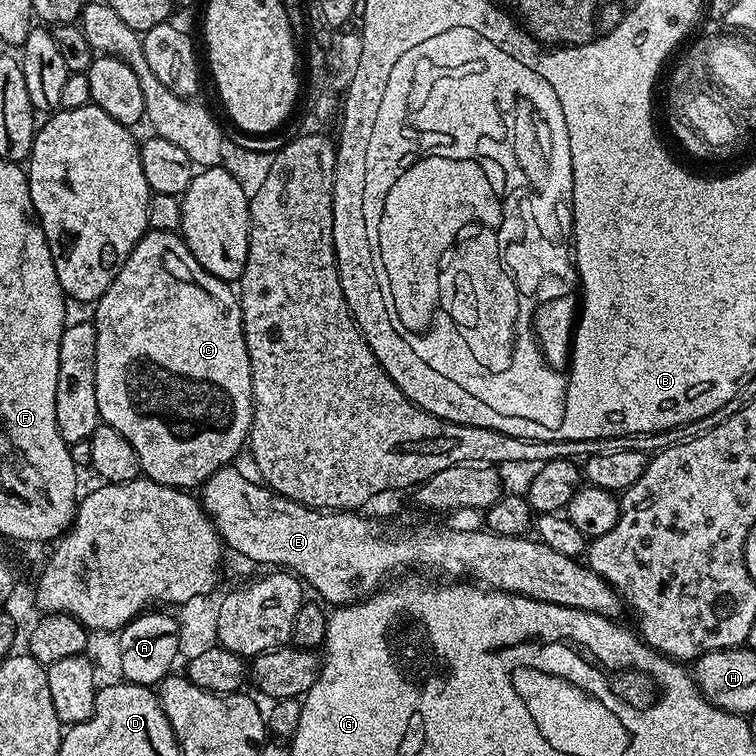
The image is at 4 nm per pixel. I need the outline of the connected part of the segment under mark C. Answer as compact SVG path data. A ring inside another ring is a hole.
M151 230L144 233L144 237L140 239L134 246L134 250L130 250L130 254L126 258L126 262L122 266L122 270L116 272L114 282L110 282L110 286L95 301L96 317L94 323L96 326L96 373L94 374L94 390L98 398L98 410L100 411L100 419L103 423L108 424L114 430L118 430L118 434L122 434L122 438L126 438L126 442L130 442L130 446L134 446L134 454L138 454L138 462L140 463L141 473L147 479L165 484L171 488L181 490L196 490L203 485L205 480L217 472L219 468L227 468L233 463L232 460L240 451L245 451L248 442L248 433L252 430L252 371L250 370L250 354L246 350L246 338L244 337L244 315L240 313L240 301L237 293L234 291L231 283L220 280L214 274L210 274L203 266L194 258L194 254L184 245L183 239L175 232L153 232Z

